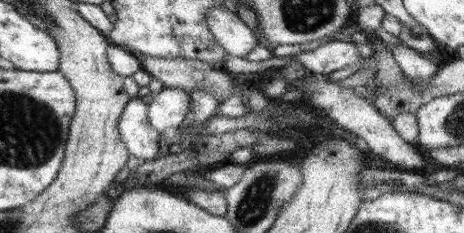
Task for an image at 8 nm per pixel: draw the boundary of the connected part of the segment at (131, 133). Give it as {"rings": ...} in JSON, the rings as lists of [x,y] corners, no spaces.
{"rings":[[[129,98],[117,126],[126,149],[140,161],[159,157],[161,133],[148,121],[148,104],[142,98]]]}

